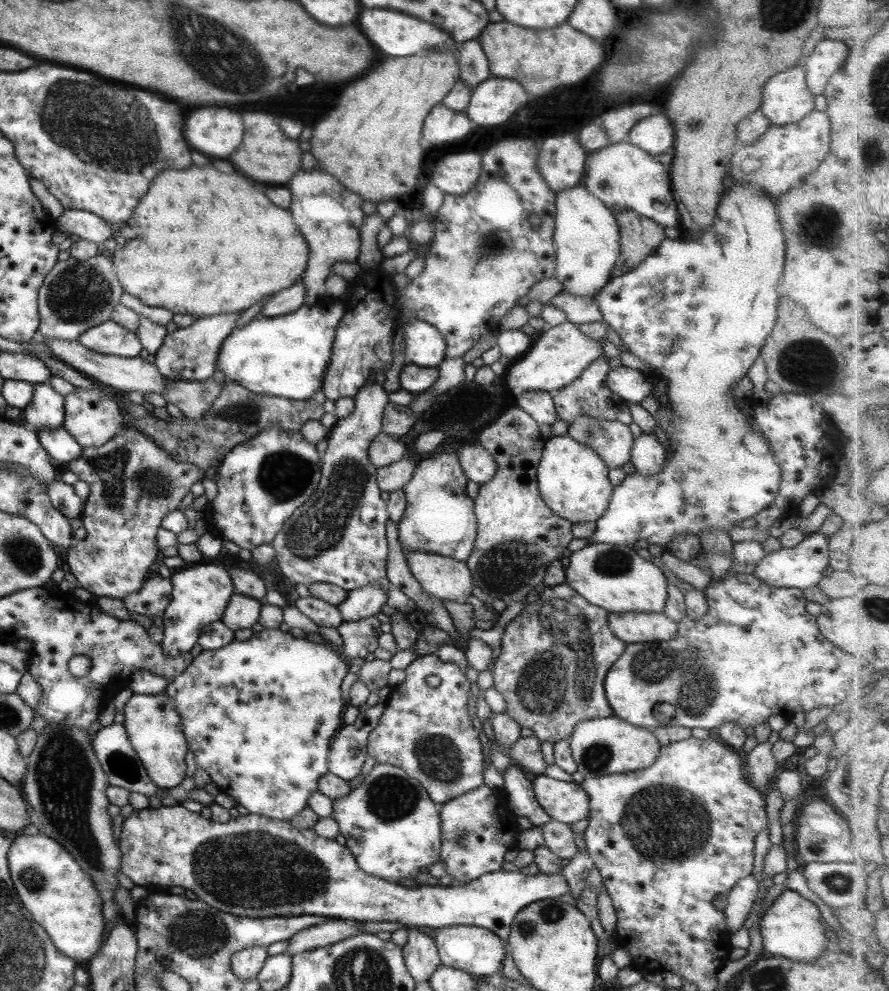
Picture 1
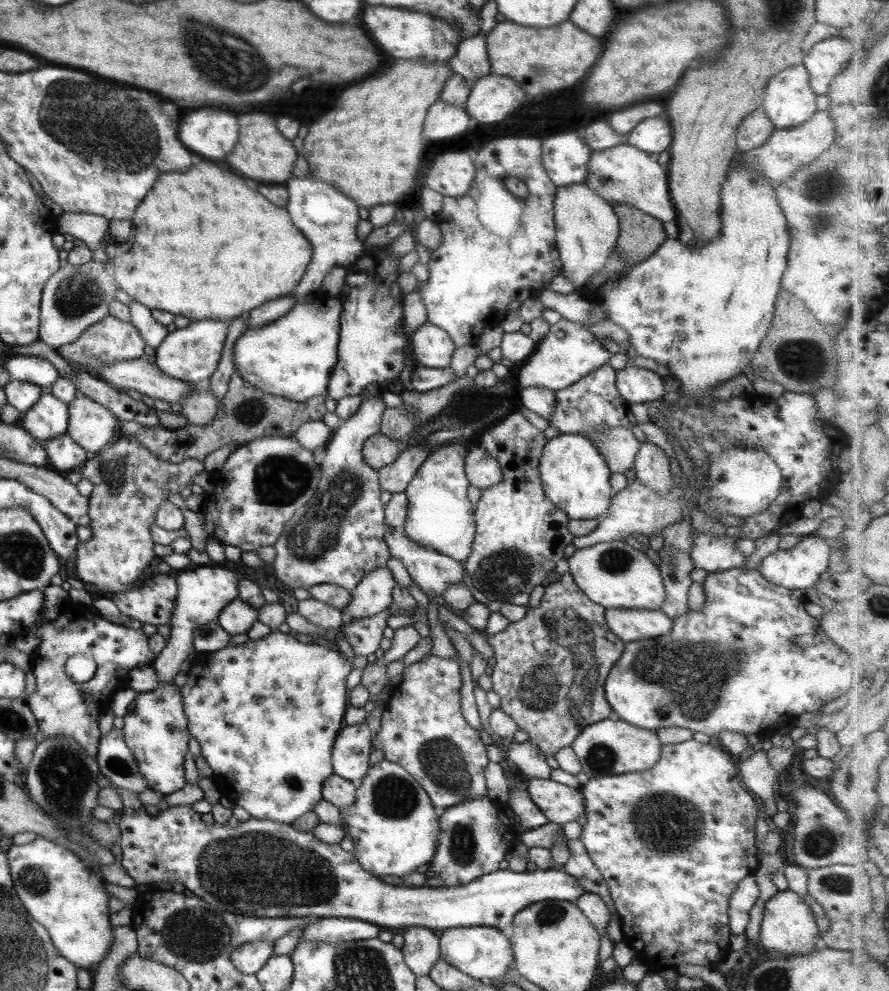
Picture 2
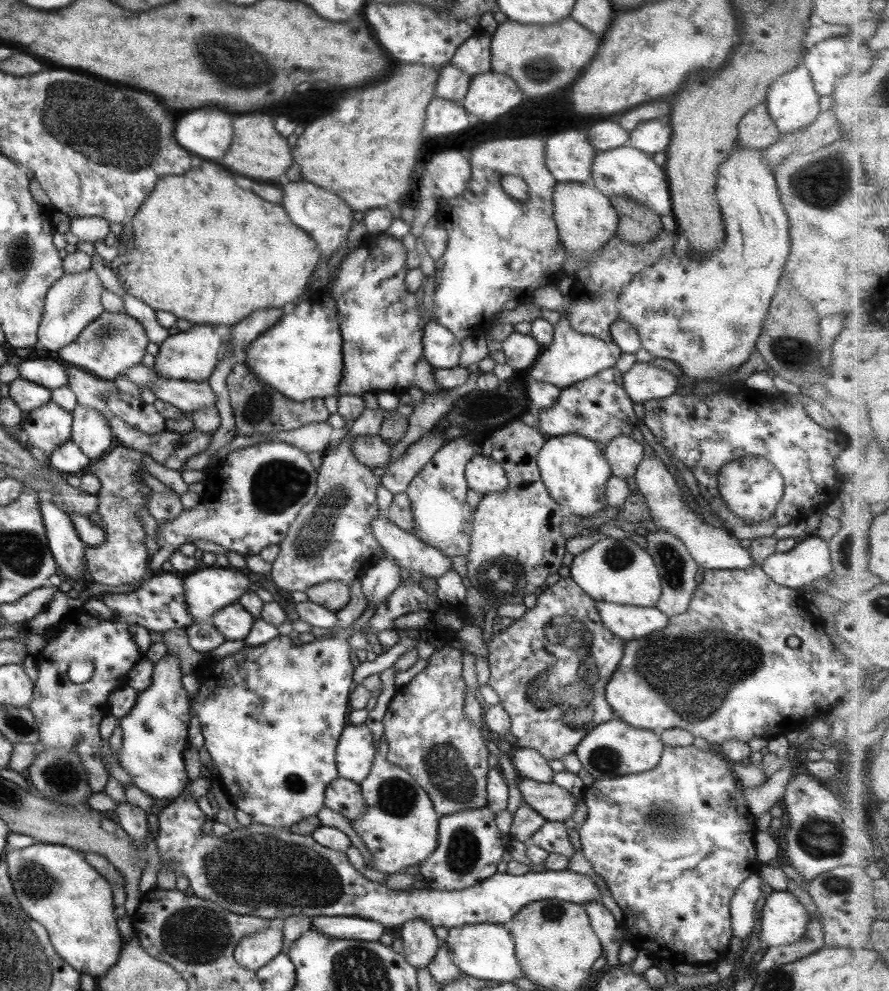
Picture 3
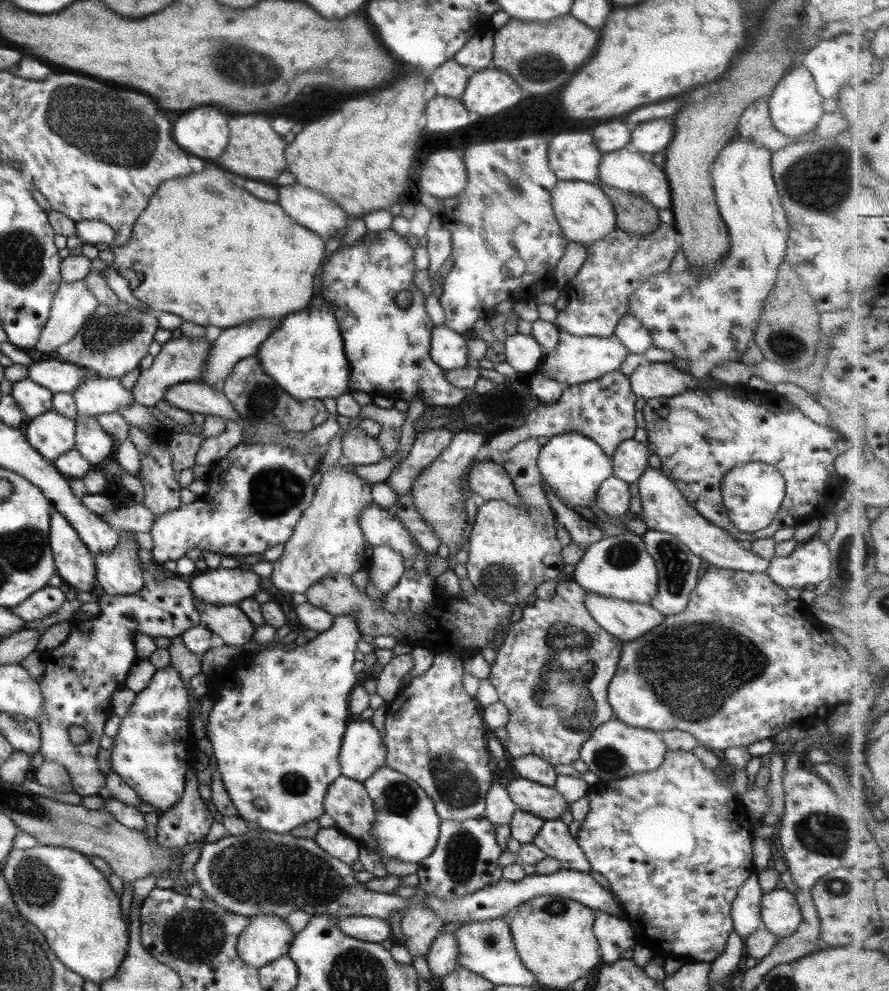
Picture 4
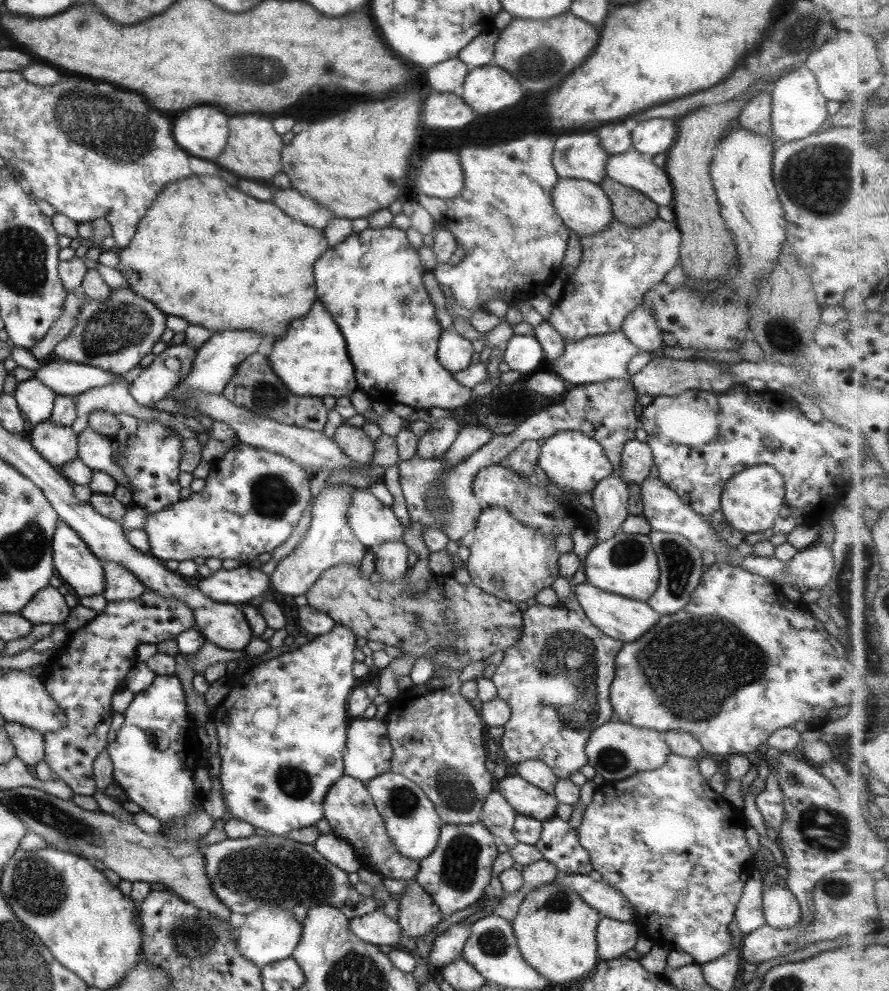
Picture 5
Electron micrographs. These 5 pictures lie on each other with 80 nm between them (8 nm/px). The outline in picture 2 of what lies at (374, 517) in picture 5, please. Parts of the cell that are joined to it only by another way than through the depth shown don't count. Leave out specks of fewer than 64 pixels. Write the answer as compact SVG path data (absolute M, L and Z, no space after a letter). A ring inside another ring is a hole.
M391 529L384 532L384 541L388 544L390 556L394 556L401 561L401 564L406 568L411 580L417 584L421 592L425 596L431 598L430 594L442 596L442 592L454 582L462 582L463 578L463 563L453 560L452 558L443 556L430 548L425 548L412 540L409 540L404 534L402 529Z

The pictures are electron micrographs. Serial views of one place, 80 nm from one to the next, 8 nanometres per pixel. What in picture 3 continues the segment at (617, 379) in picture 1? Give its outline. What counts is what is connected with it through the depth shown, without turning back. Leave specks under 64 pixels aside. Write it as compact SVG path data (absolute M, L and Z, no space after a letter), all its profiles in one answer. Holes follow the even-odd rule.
M639 362L622 374L622 385L627 398L639 404L672 395L678 386L676 379L664 365Z

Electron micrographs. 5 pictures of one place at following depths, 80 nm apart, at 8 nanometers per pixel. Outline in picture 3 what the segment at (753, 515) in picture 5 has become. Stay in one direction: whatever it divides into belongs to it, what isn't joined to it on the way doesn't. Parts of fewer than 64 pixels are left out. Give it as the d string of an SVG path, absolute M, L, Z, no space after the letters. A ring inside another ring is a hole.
M755 456L727 461L719 468L716 481L717 492L728 510L749 524L770 517L784 487L779 471L769 461Z

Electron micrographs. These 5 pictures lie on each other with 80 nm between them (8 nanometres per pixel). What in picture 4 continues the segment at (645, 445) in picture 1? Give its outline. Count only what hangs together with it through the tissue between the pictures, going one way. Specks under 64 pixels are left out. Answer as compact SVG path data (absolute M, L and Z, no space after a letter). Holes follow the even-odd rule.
M645 465L644 471L636 483L642 504L639 518L644 521L647 530L657 530L657 532L666 532L675 536L691 551L691 554L703 562L707 562L708 566L723 570L765 573L768 560L759 558L750 549L743 548L740 541L735 540L730 534L703 518L693 507L689 506L673 481L663 474L659 467L651 468L649 465Z

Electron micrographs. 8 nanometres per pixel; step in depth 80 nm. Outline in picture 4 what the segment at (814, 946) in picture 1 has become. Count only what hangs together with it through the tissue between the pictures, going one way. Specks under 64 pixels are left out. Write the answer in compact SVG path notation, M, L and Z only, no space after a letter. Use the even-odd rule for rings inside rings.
M784 888L763 893L760 903L761 923L767 933L776 936L777 942L791 936L801 925L802 916L796 898Z

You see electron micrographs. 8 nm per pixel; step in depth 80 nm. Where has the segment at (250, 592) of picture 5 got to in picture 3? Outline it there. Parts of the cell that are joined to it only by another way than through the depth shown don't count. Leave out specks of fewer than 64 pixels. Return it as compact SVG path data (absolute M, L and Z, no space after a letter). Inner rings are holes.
M207 567L202 570L186 574L181 579L183 587L183 600L186 604L186 611L190 616L192 624L201 621L211 620L213 613L224 606L233 604L243 594L244 590L254 588L249 579L239 571L233 571L226 567Z

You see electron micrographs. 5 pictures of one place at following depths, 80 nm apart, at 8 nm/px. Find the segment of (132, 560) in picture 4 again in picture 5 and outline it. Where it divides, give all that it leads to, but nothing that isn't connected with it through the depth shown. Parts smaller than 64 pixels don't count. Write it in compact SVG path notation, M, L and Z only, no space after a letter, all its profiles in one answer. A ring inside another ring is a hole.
M113 561L101 563L104 580L102 595L106 602L142 597L146 588L130 570Z

